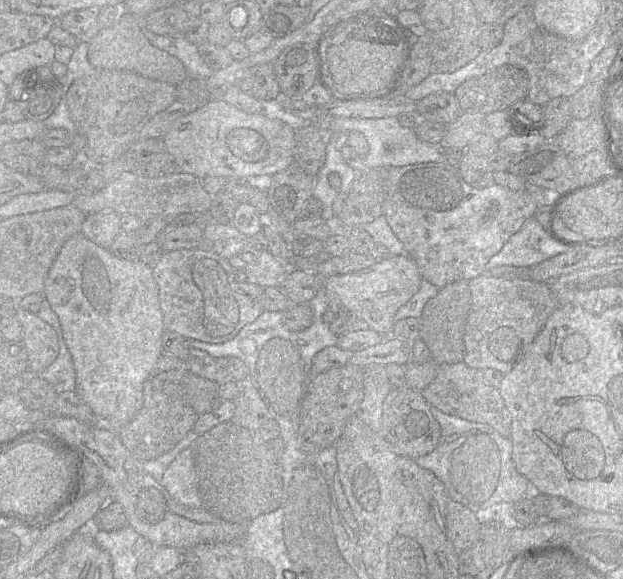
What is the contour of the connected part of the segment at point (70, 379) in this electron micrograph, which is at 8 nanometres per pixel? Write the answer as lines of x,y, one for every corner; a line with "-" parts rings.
58,337
58,340
58,357
39,376
50,383
54,390
60,394
65,391
75,391
77,375
72,355
63,337

